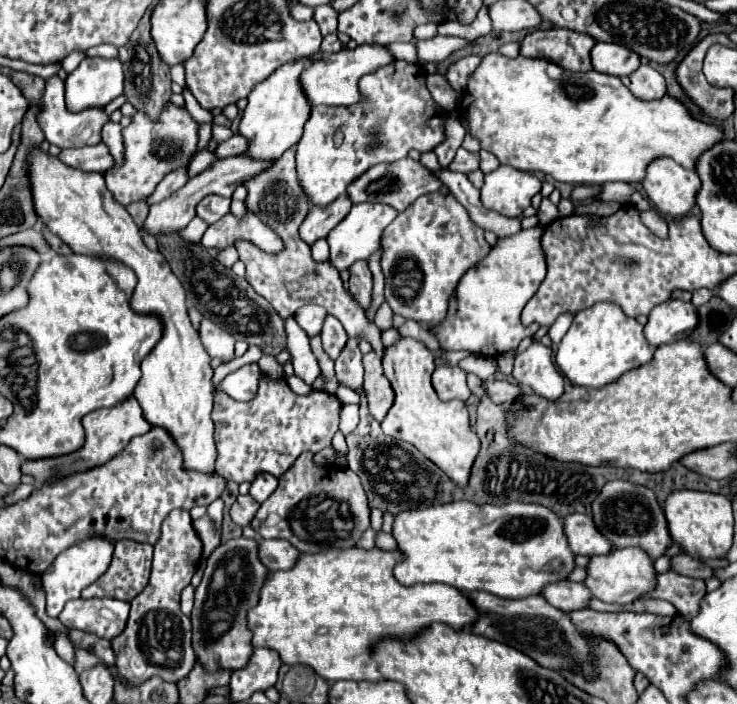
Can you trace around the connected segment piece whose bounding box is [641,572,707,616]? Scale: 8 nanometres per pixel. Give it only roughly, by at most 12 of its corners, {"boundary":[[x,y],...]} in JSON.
{"boundary":[[657,574],[655,590],[641,596],[667,600],[693,616],[707,590],[703,580]]}

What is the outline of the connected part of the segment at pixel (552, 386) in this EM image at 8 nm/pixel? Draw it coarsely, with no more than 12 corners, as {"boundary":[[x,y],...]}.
{"boundary":[[531,344],[513,362],[517,384],[547,400],[563,394],[551,348]]}

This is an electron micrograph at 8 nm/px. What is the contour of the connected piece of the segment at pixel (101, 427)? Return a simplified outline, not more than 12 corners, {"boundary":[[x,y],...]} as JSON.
{"boundary":[[131,396],[83,418],[81,450],[25,460],[35,484],[101,466],[151,424]]}

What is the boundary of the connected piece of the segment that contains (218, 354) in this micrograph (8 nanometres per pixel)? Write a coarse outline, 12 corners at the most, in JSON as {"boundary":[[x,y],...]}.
{"boundary":[[209,318],[199,338],[211,358],[235,358],[235,338]]}

